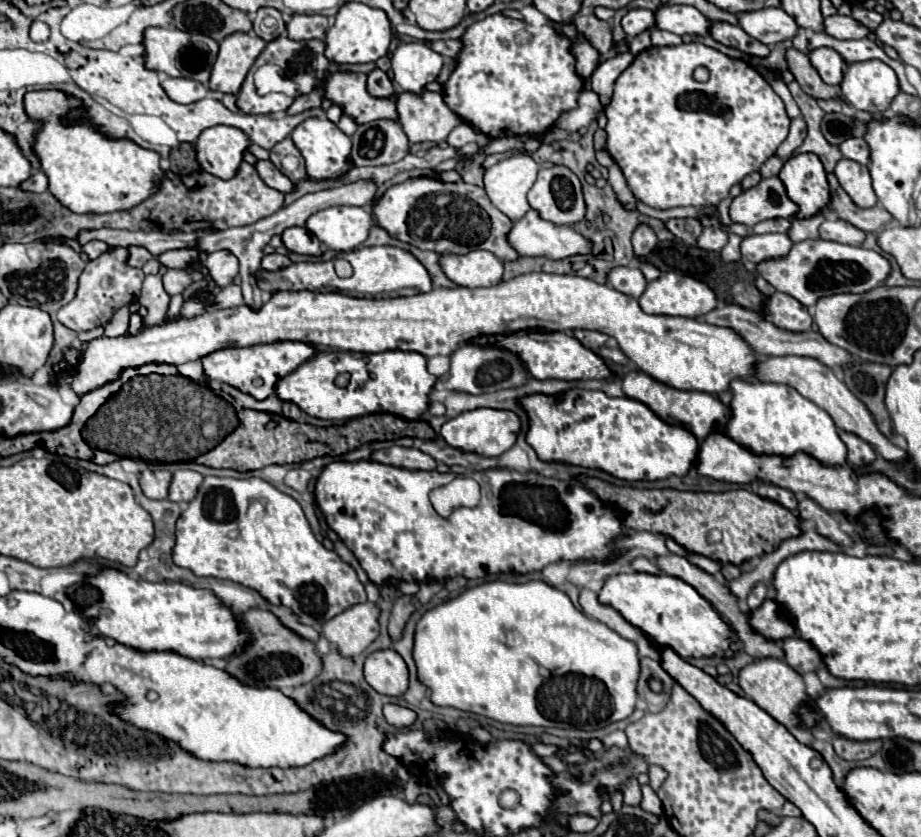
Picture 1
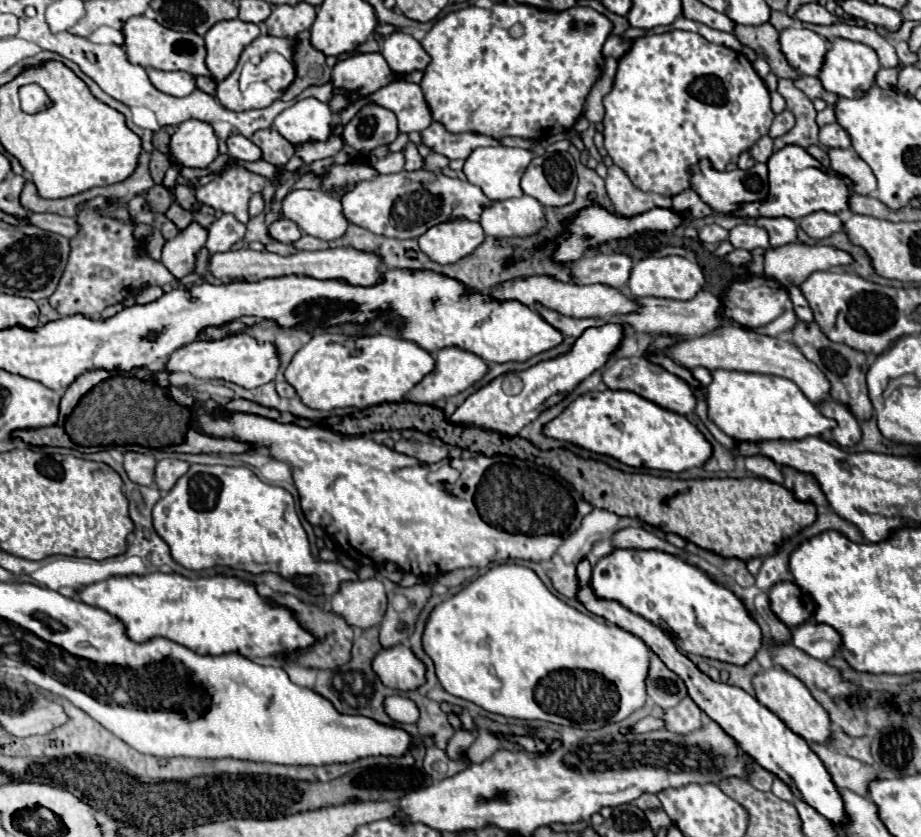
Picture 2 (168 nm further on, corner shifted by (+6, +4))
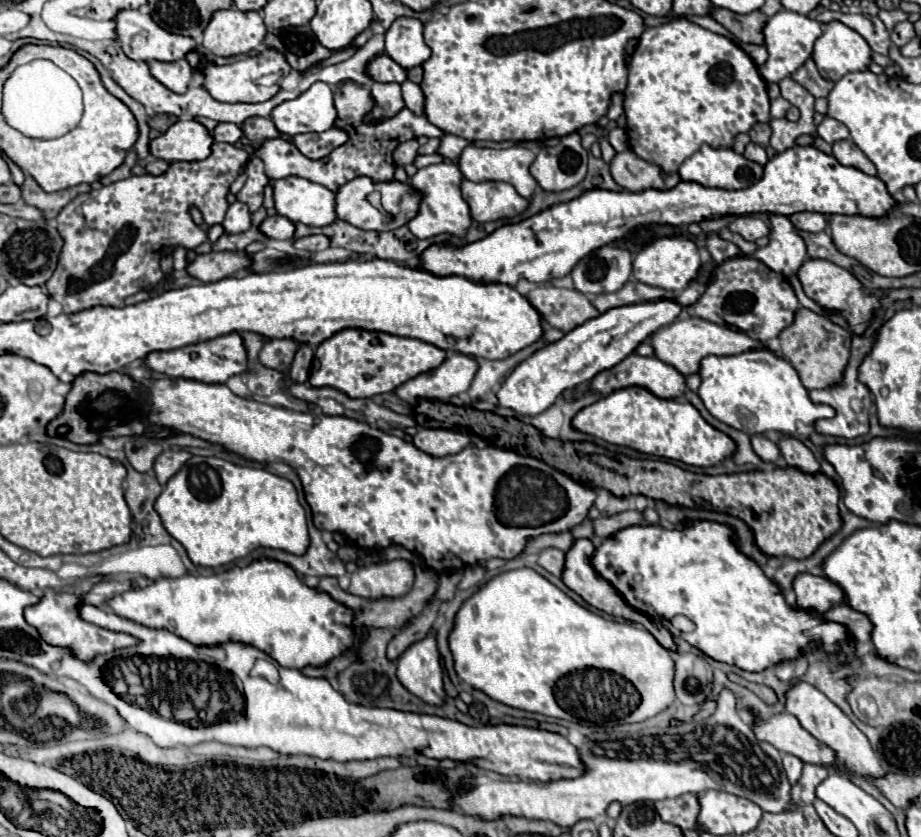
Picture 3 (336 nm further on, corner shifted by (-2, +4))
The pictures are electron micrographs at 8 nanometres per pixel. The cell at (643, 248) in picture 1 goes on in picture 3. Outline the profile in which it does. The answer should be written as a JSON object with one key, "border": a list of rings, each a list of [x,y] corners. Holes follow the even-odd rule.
{"border":[[[630,149],[616,153],[614,159],[610,161],[610,171],[614,181],[626,189],[626,191],[640,191],[640,189],[666,189],[660,169],[632,153]]]}

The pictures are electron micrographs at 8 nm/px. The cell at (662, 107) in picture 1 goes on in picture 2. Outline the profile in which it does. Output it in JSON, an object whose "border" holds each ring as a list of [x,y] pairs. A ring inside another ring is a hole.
{"border":[[[672,31],[672,33],[662,33],[662,35],[652,35],[652,37],[640,37],[632,43],[632,47],[620,57],[618,61],[618,71],[614,77],[614,87],[612,91],[604,97],[604,147],[608,151],[608,155],[612,157],[614,165],[618,165],[628,177],[630,181],[646,193],[658,193],[664,197],[674,197],[686,189],[692,189],[692,183],[688,181],[688,167],[696,165],[696,161],[708,159],[712,163],[714,169],[724,171],[728,163],[736,163],[740,153],[748,151],[760,137],[768,135],[768,129],[774,121],[774,111],[770,109],[770,93],[764,85],[764,81],[758,77],[758,73],[752,69],[752,63],[734,49],[728,49],[724,45],[716,45],[716,43],[708,43],[702,35],[692,33],[692,31]]]}

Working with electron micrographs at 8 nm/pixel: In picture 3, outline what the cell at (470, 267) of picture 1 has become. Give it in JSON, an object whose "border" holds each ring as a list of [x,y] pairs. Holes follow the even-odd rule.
{"border":[[[438,163],[438,165],[428,165],[424,169],[418,169],[410,177],[410,185],[414,191],[420,193],[420,213],[412,221],[408,221],[408,229],[418,237],[418,239],[428,239],[440,233],[452,233],[462,237],[466,229],[470,227],[470,209],[466,201],[462,199],[460,193],[460,181],[462,173],[458,165],[454,163]]]}

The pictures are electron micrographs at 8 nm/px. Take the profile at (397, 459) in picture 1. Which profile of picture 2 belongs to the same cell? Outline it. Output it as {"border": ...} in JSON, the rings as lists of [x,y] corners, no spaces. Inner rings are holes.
{"border":[[[400,439],[396,445],[394,445],[394,451],[398,453],[404,453],[404,455],[410,455],[414,459],[418,459],[420,463],[426,463],[426,465],[432,465],[432,463],[438,463],[442,459],[448,457],[448,449],[446,445],[436,445],[436,443],[420,443],[420,441],[414,441],[414,439]]]}

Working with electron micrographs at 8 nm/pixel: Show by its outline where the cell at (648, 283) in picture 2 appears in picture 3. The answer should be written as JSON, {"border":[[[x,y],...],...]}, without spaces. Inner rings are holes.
{"border":[[[660,237],[642,248],[632,263],[632,273],[638,281],[654,285],[668,291],[682,291],[696,277],[700,269],[698,247],[692,239],[686,237]]]}

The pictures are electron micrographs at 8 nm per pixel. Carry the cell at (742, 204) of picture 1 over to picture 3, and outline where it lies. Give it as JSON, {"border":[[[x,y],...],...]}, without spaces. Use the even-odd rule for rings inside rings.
{"border":[[[702,145],[680,165],[678,175],[682,181],[696,181],[704,187],[746,189],[762,177],[762,165],[748,161],[734,149]]]}

